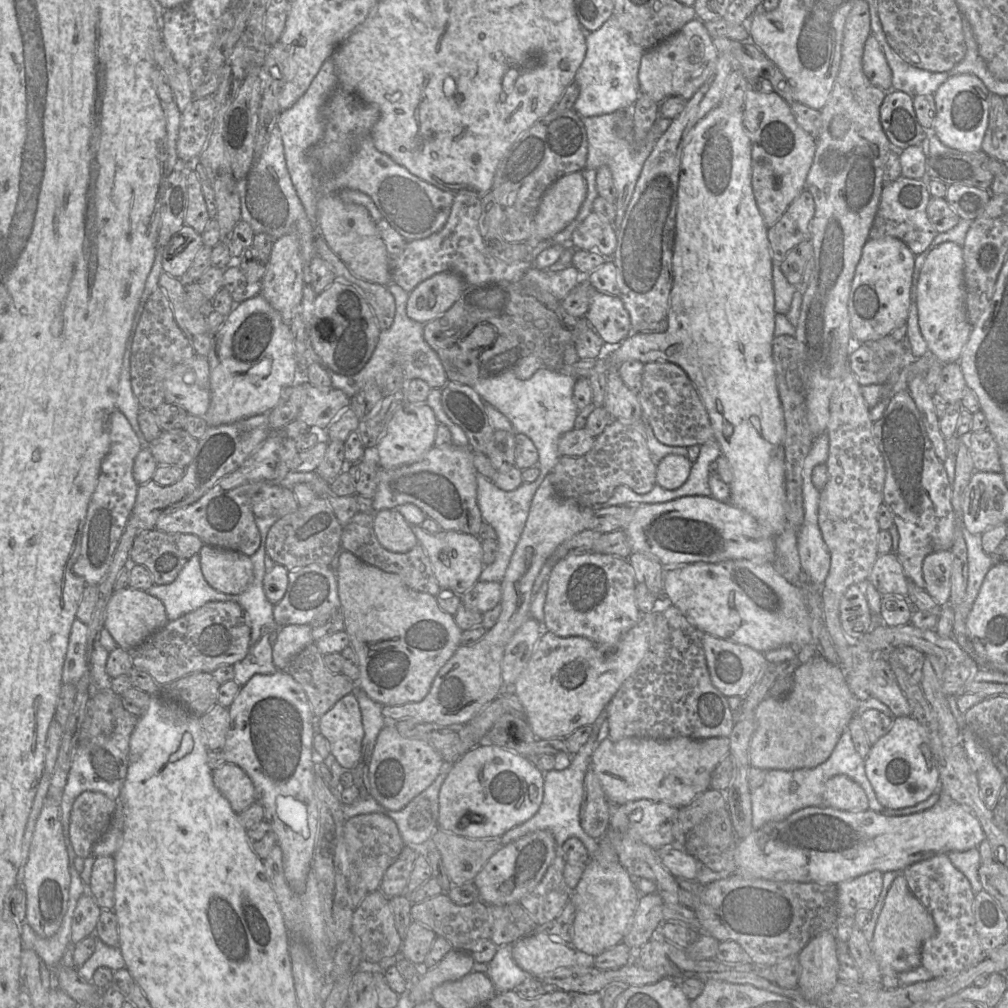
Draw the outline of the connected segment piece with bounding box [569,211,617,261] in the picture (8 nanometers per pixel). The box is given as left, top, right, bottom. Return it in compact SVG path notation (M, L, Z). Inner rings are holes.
M591 211L573 231L569 245L578 250L597 252L612 261L617 245L616 230L597 213Z

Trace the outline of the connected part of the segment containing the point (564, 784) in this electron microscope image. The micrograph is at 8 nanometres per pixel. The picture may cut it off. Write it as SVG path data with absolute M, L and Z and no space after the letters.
M602 712L592 724L592 733L587 742L579 749L579 751L571 755L570 765L563 770L550 770L544 772L544 790L543 800L537 813L522 823L516 826L501 836L502 846L517 840L518 838L525 836L529 833L538 830L550 831L554 838L558 848L571 837L578 838L585 845L590 859L594 856L598 849L598 840L590 837L581 827L580 824L580 807L583 797L583 783L586 771L590 767L590 761L592 753L595 747L599 744L597 742L597 735L601 724L606 720L606 713Z

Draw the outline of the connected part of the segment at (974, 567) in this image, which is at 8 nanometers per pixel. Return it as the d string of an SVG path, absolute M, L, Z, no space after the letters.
M961 525L961 532L966 543L968 560L968 581L963 600L963 613L968 615L985 575L993 564L990 556L982 549L981 534L972 534L963 525Z

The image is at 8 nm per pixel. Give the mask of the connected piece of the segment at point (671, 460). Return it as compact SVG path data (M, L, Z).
M669 454L657 464L656 483L664 489L676 490L688 479L691 466L688 457Z

